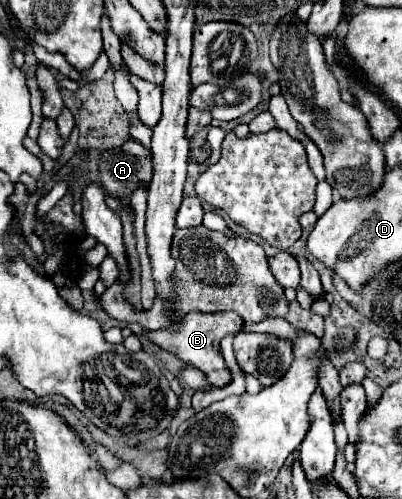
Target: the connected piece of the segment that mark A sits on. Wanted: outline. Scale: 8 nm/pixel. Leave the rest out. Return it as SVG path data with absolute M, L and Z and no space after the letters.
M130 138L100 154L98 170L102 188L114 198L130 198L140 184L150 186L154 174L152 166L152 152L142 142Z

